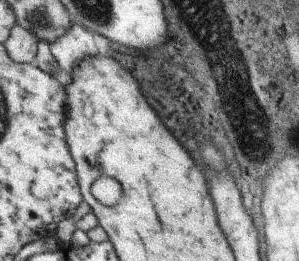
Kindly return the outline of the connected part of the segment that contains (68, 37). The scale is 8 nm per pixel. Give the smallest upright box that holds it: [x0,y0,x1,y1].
[50,22,100,73]

